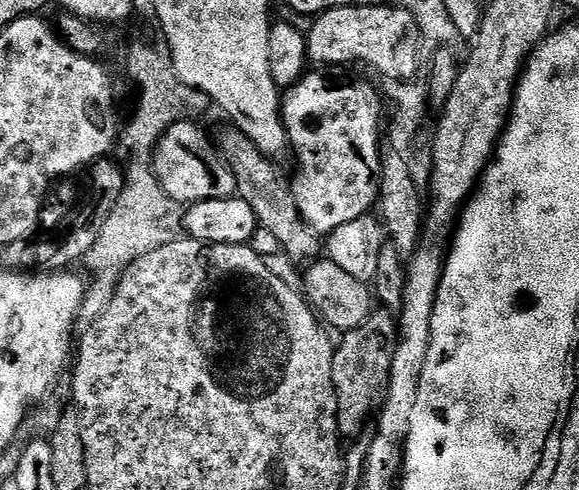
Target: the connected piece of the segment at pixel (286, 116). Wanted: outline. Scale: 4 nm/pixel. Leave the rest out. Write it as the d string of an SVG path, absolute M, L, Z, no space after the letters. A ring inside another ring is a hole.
M307 72L281 99L282 121L285 122L292 150L298 153L302 167L292 178L294 199L300 216L319 234L329 236L340 224L370 214L380 197L380 141L378 129L382 126L382 102L370 82L353 78L346 72Z

